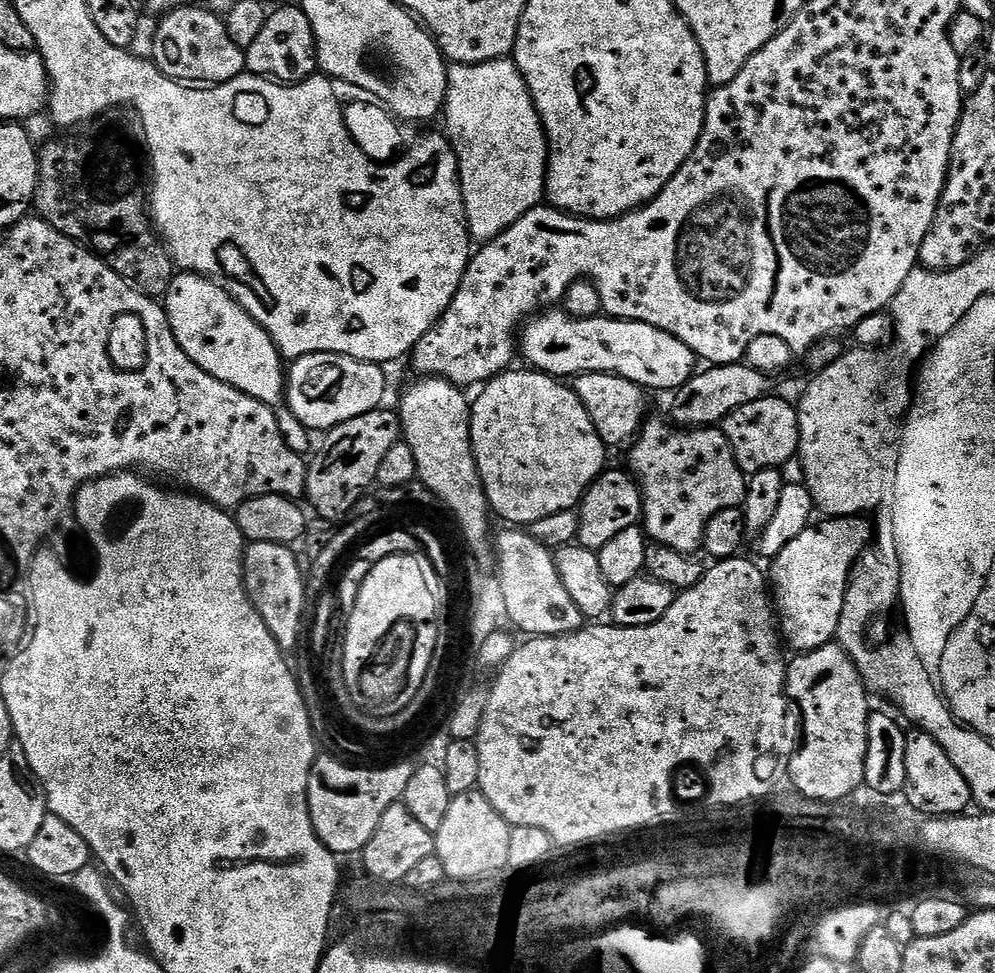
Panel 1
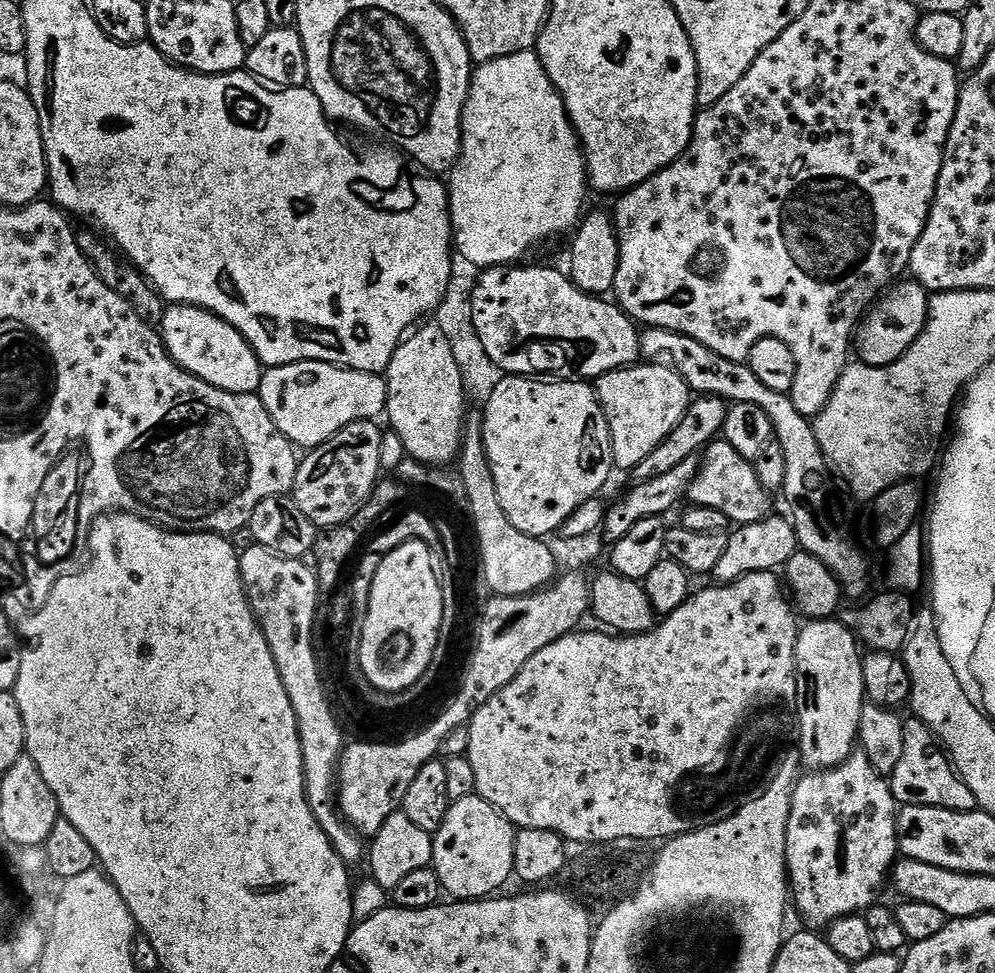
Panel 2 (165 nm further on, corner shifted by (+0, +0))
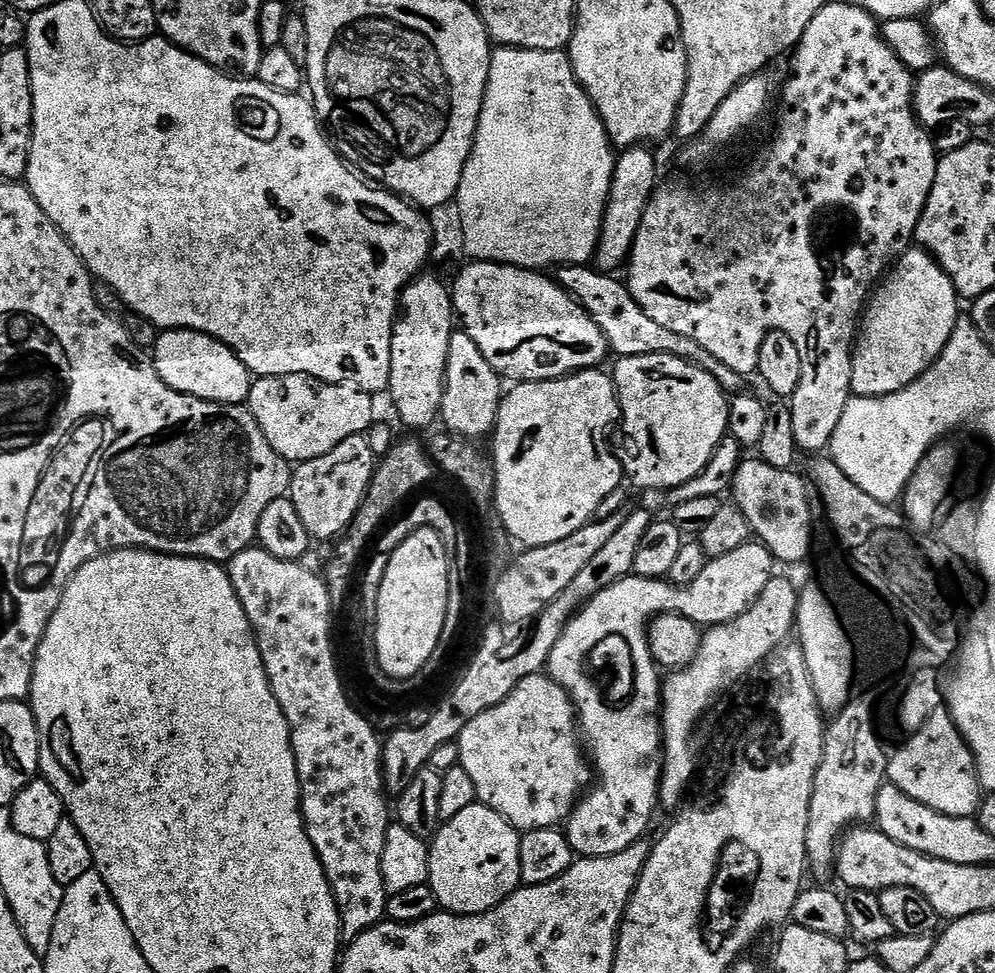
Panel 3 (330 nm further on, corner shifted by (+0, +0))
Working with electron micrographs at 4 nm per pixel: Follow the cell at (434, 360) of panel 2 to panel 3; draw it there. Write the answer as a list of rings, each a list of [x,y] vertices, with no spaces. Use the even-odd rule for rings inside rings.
[[[421,274],[405,287],[400,294],[400,303],[396,314],[396,324],[392,328],[390,342],[390,382],[387,395],[392,395],[392,404],[400,415],[400,420],[408,428],[428,428],[440,420],[440,407],[444,397],[444,383],[450,354],[450,338],[454,331],[454,309],[452,293],[447,283],[443,284],[436,276]]]

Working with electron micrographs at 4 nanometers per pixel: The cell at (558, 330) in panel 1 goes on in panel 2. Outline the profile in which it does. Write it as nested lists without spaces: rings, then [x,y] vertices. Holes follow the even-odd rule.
[[[524,266],[481,271],[472,294],[474,329],[495,366],[510,376],[595,382],[607,372],[627,368],[641,359],[641,333],[623,308],[607,299],[587,296],[561,269],[560,273],[556,268],[520,267]]]

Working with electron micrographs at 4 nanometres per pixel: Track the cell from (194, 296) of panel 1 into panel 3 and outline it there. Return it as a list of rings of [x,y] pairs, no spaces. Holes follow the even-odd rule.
[[[185,328],[161,331],[150,355],[162,382],[182,394],[219,404],[244,404],[254,383],[248,367],[220,340]]]

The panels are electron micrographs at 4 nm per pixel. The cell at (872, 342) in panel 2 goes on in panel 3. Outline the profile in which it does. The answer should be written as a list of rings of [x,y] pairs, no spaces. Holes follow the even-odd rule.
[[[909,247],[895,261],[887,279],[871,293],[862,313],[852,350],[853,393],[885,396],[914,382],[950,342],[961,319],[960,304],[962,300],[956,295],[954,282],[950,282],[939,262],[923,248]]]

